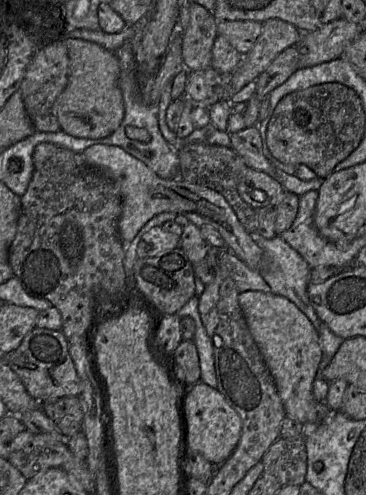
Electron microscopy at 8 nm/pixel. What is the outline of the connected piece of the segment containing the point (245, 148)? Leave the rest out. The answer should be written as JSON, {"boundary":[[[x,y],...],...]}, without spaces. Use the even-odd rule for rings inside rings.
{"boundary":[[[257,126],[246,127],[230,134],[231,148],[239,155],[249,168],[264,172],[276,178],[276,168],[265,157]]]}

